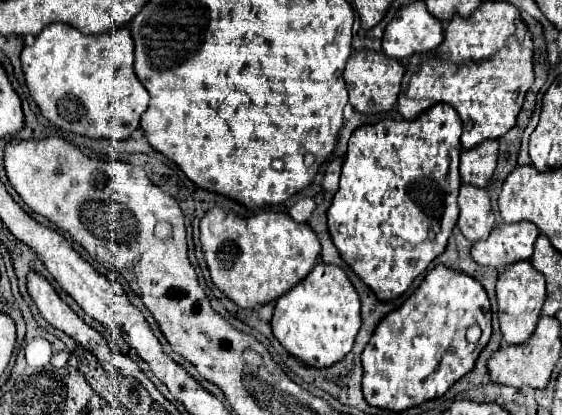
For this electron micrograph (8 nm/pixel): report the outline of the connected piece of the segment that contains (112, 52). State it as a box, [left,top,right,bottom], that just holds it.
[21,23,149,141]

